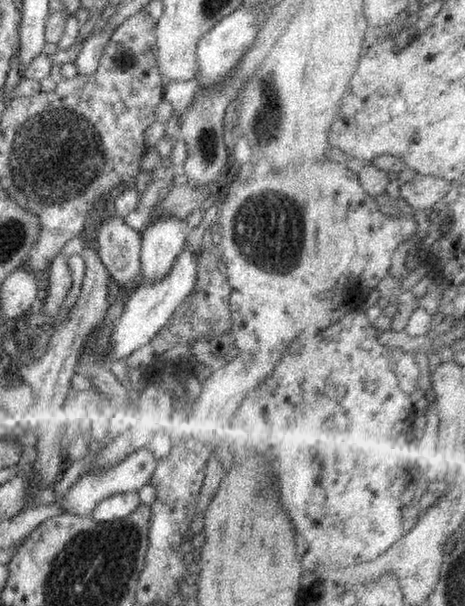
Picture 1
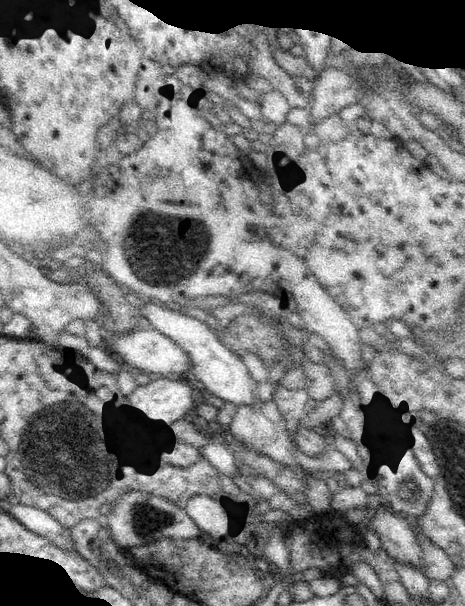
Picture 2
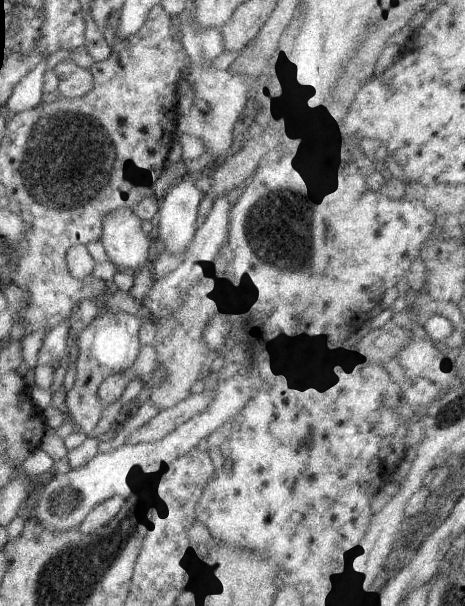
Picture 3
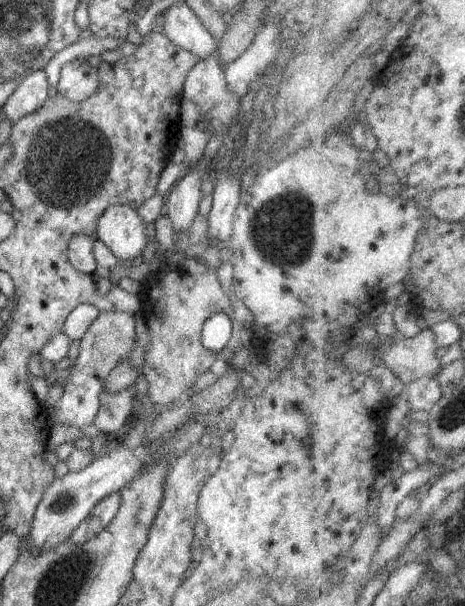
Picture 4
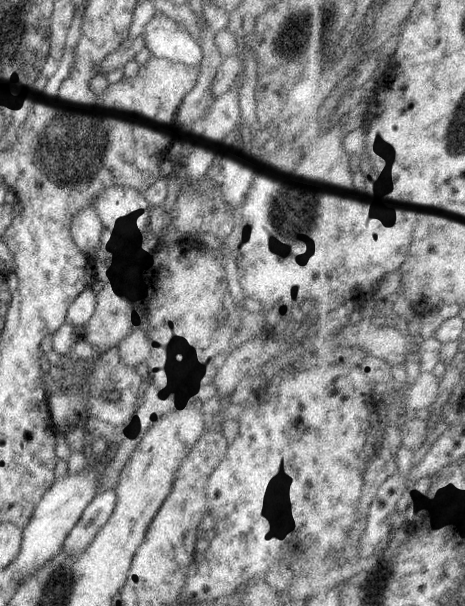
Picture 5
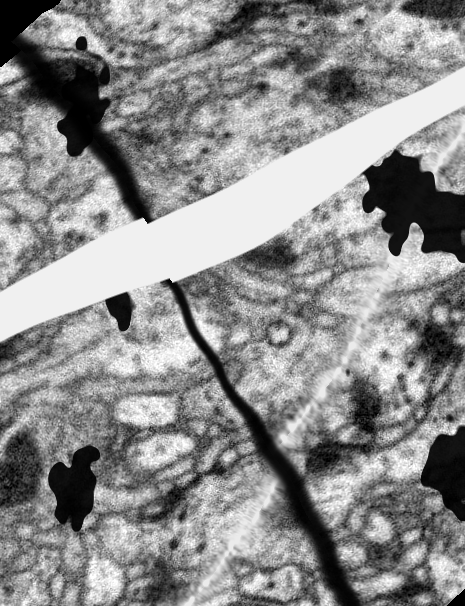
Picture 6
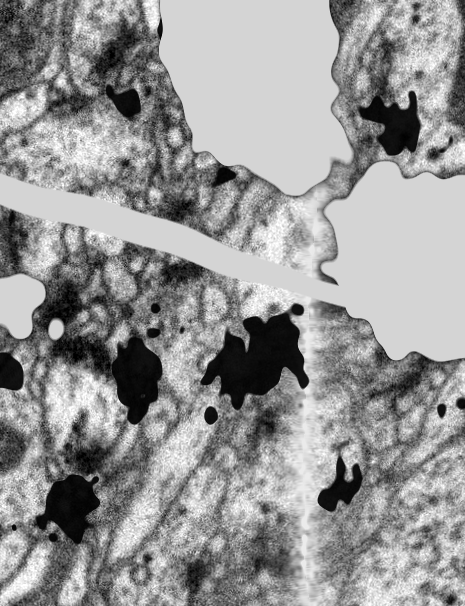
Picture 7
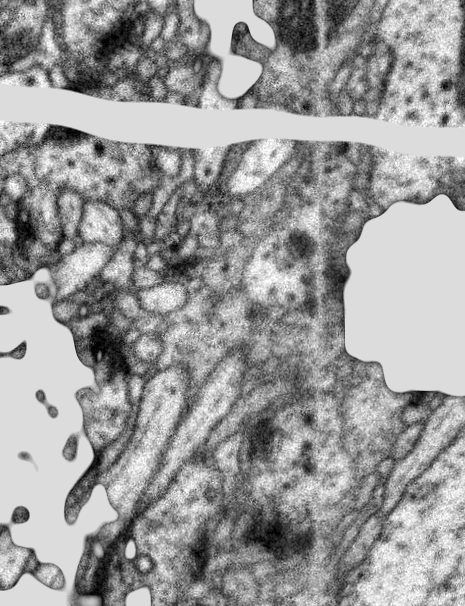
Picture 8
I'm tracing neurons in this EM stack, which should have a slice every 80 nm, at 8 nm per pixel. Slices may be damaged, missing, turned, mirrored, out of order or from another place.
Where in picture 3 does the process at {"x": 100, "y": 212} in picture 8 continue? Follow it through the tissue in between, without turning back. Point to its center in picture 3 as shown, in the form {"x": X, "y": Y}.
{"x": 123, "y": 239}

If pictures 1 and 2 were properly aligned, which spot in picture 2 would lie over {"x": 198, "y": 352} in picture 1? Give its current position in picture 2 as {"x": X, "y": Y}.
{"x": 278, "y": 333}

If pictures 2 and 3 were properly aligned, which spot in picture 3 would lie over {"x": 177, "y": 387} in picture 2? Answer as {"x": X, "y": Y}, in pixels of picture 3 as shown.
{"x": 143, "y": 258}

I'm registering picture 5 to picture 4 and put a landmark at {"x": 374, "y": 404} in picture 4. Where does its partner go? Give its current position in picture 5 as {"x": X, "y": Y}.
{"x": 377, "y": 394}

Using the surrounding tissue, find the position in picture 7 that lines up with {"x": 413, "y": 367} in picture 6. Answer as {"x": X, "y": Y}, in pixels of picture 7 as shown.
{"x": 75, "y": 422}

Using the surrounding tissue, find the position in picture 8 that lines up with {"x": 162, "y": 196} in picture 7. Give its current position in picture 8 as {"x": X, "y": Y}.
{"x": 156, "y": 225}

